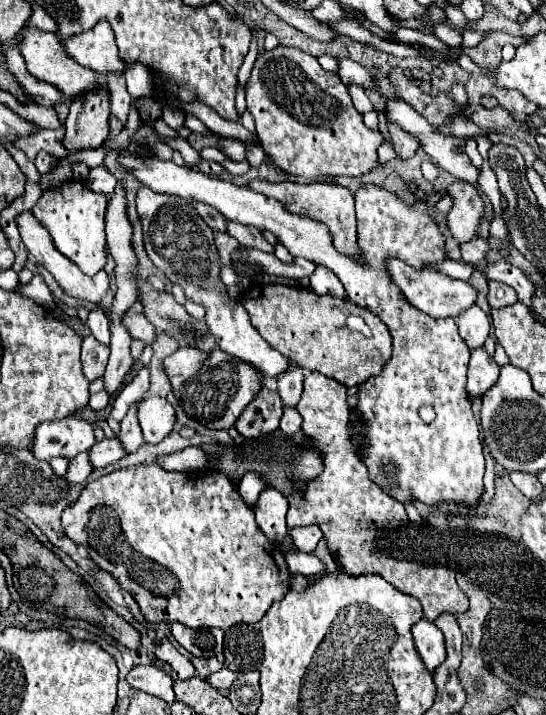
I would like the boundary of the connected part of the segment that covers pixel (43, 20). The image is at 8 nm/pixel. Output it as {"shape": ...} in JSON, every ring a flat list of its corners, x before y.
{"shape":[[33,3,33,7,35,9,31,11,31,17,25,23,25,27,35,27,39,31,55,31,55,23,51,21,51,17,45,11,41,11,41,7,37,3]]}

